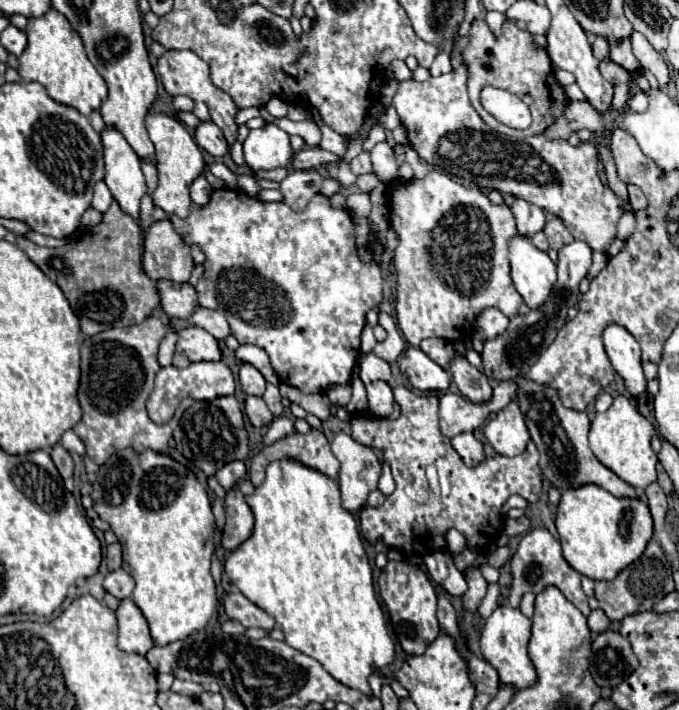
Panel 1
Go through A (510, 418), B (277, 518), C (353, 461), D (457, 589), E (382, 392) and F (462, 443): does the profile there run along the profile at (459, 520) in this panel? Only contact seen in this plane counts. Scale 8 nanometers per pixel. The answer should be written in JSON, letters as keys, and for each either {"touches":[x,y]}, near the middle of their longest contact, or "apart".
{"A":{"touches":[517,454]},"B":{"touches":[359,528]},"C":{"touches":[362,443]},"D":{"touches":[456,565]},"E":{"touches":[377,414]},"F":{"touches":[462,459]}}

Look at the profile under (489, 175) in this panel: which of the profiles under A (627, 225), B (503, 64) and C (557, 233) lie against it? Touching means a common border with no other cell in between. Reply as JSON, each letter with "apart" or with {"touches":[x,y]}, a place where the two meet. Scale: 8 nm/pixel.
{"A":{"touches":[617,224]},"B":{"touches":[483,120]},"C":{"touches":[564,224]}}

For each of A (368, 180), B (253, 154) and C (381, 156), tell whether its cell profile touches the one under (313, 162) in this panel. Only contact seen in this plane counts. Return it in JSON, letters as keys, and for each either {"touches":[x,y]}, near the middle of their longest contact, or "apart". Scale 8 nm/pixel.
{"A":"apart","B":{"touches":[290,159]},"C":"apart"}

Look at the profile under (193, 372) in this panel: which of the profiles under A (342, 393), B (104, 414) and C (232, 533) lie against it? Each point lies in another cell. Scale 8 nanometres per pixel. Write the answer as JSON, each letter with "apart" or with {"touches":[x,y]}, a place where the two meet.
{"A":"apart","B":{"touches":[148,399]},"C":"apart"}

